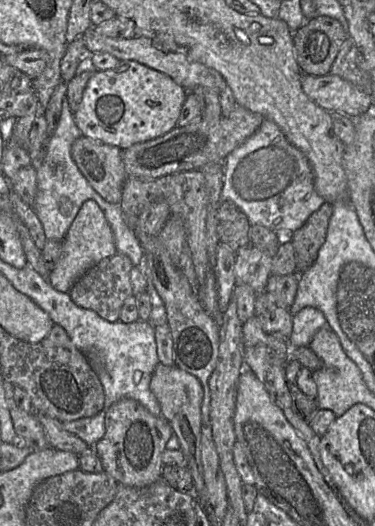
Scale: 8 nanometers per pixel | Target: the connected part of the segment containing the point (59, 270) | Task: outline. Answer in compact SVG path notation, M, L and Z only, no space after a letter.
M85 201L61 240L60 255L52 266L47 280L57 291L68 293L76 281L93 265L116 253L114 234L103 211L95 201Z

